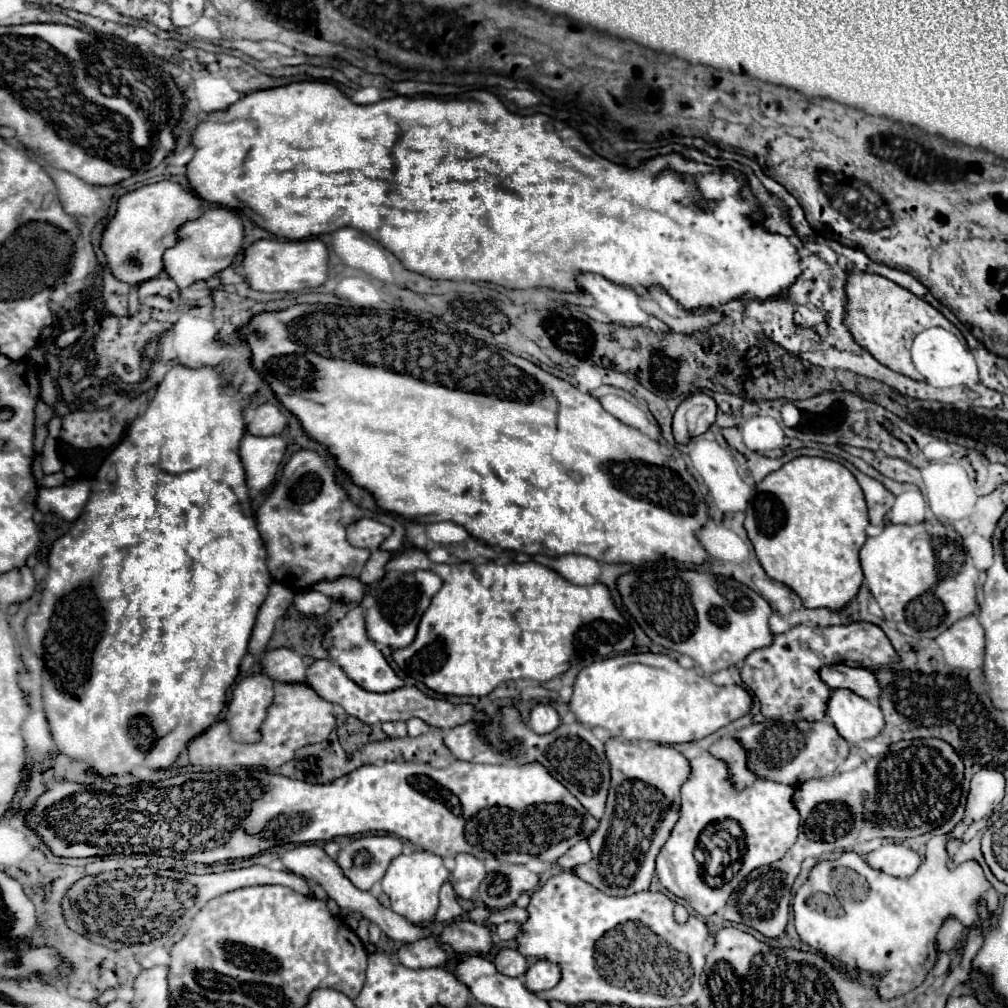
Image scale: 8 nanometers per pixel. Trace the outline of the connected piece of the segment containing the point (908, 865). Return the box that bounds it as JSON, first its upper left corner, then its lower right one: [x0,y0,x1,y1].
[866,842,922,878]

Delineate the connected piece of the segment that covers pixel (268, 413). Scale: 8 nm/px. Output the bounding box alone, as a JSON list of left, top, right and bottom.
[246,404,286,436]

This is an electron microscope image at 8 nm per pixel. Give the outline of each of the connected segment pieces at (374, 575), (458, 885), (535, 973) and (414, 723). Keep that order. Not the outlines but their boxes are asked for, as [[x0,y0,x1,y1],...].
[[360,550,394,584],[450,854,484,900],[524,960,560,992],[406,718,430,738]]

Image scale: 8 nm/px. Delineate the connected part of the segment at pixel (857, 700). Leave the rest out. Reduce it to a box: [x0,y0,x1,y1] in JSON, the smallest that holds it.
[826,688,882,742]

